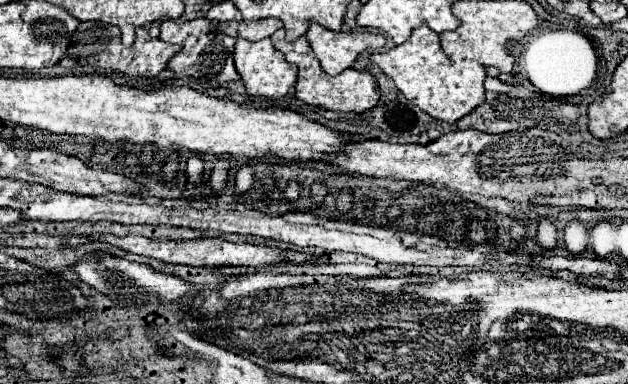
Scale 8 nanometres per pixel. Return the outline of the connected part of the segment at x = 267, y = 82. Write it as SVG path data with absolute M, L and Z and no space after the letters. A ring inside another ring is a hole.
M263 38L259 42L249 42L249 40L237 40L235 44L235 68L245 84L245 90L249 96L263 96L269 100L283 98L287 90L295 84L297 80L297 68L285 60L281 52L277 52L271 44L271 38Z

